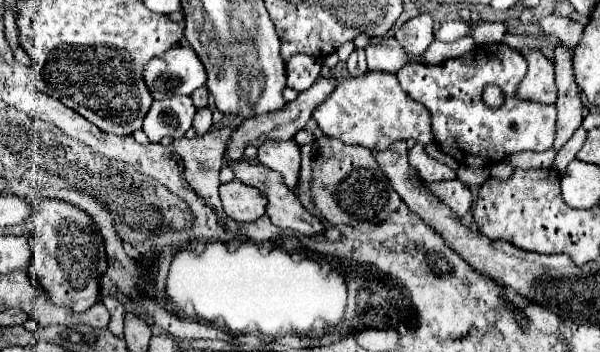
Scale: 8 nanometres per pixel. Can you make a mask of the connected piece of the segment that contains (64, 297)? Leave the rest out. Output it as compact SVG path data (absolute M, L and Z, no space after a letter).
M40 197L34 211L30 247L38 283L56 305L70 307L80 313L90 309L100 299L100 277L108 269L104 239L100 231L96 231L90 215L86 215L80 207L74 207L62 199Z

